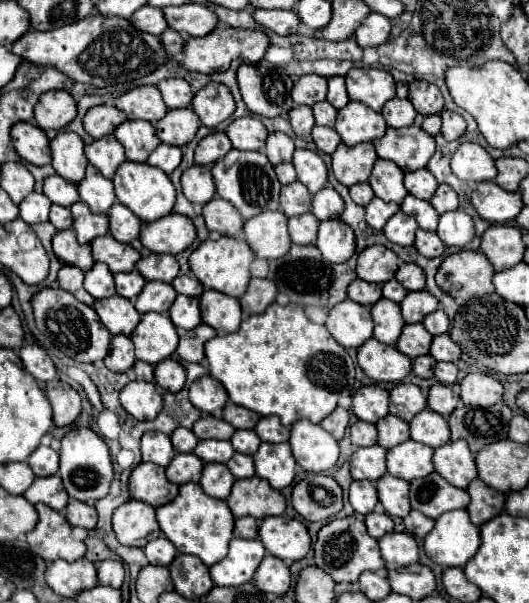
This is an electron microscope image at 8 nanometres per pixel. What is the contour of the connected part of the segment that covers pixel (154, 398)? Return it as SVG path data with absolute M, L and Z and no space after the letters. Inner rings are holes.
M131 381L121 389L121 405L137 421L155 419L163 409L163 397L157 391L155 383Z

